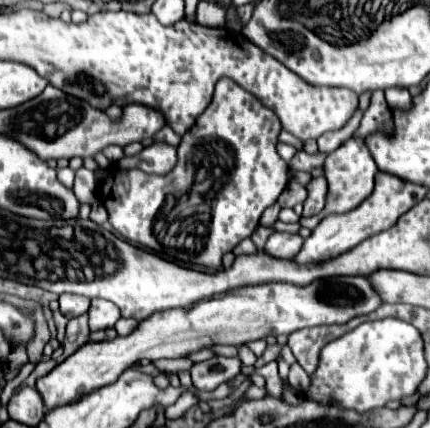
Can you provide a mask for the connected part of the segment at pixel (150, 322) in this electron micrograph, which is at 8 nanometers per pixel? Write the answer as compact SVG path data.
M325 277L303 287L277 281L229 289L189 307L153 313L151 317L139 321L139 325L125 337L117 335L111 341L105 339L99 343L89 341L83 345L83 349L77 349L71 357L59 363L51 373L41 377L37 381L37 391L45 401L45 409L49 411L73 403L75 399L103 385L115 383L125 369L141 359L179 359L213 345L239 347L267 335L289 335L303 327L347 323L357 315L375 311L379 305L381 299L375 295L367 277Z

